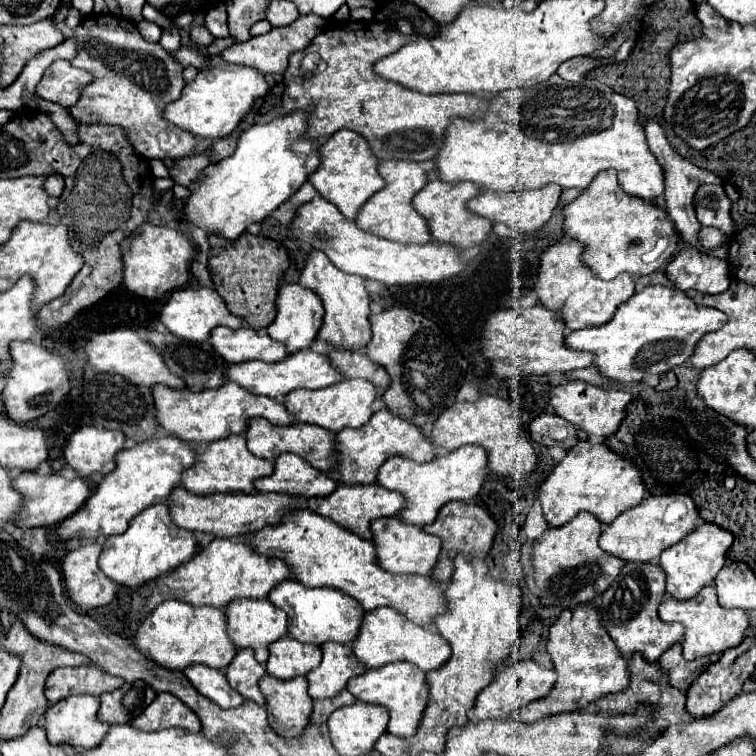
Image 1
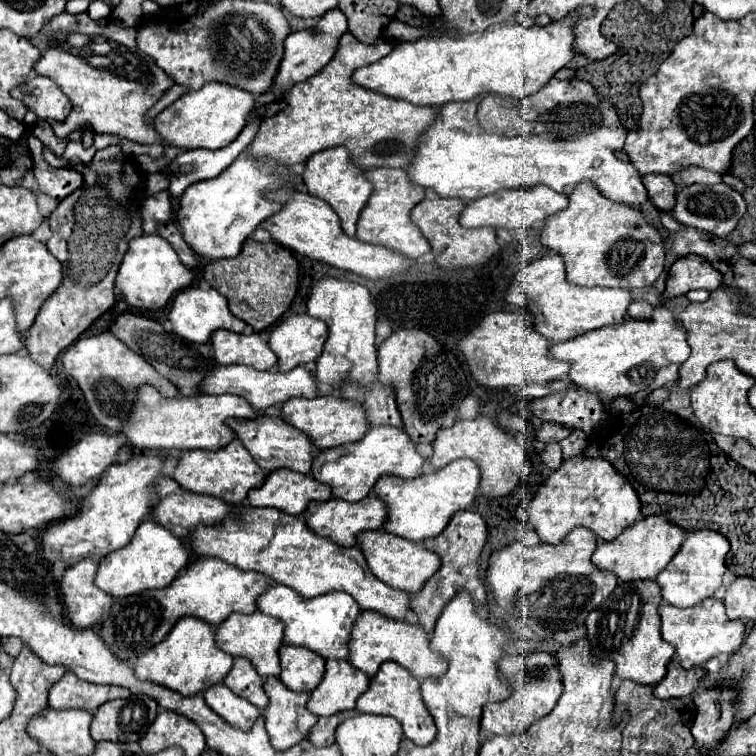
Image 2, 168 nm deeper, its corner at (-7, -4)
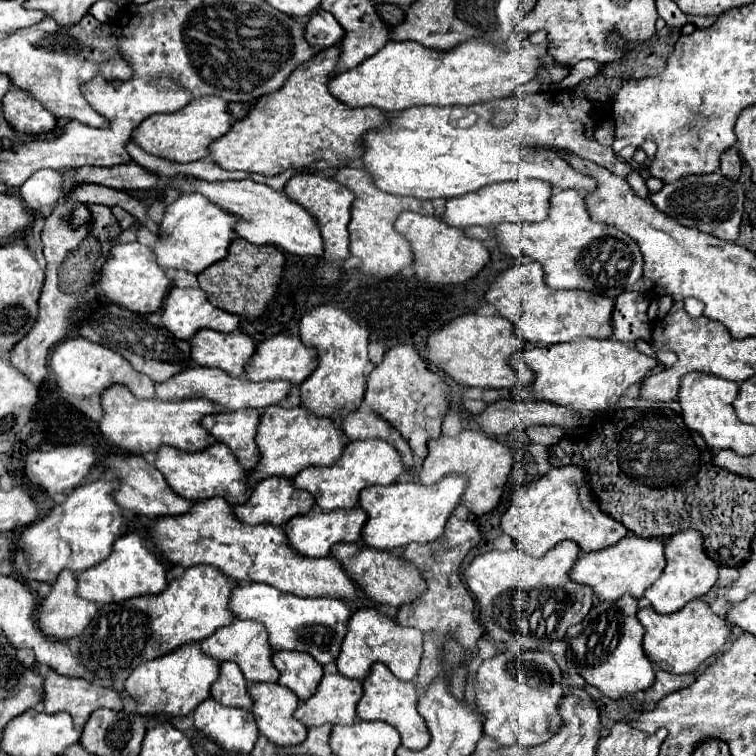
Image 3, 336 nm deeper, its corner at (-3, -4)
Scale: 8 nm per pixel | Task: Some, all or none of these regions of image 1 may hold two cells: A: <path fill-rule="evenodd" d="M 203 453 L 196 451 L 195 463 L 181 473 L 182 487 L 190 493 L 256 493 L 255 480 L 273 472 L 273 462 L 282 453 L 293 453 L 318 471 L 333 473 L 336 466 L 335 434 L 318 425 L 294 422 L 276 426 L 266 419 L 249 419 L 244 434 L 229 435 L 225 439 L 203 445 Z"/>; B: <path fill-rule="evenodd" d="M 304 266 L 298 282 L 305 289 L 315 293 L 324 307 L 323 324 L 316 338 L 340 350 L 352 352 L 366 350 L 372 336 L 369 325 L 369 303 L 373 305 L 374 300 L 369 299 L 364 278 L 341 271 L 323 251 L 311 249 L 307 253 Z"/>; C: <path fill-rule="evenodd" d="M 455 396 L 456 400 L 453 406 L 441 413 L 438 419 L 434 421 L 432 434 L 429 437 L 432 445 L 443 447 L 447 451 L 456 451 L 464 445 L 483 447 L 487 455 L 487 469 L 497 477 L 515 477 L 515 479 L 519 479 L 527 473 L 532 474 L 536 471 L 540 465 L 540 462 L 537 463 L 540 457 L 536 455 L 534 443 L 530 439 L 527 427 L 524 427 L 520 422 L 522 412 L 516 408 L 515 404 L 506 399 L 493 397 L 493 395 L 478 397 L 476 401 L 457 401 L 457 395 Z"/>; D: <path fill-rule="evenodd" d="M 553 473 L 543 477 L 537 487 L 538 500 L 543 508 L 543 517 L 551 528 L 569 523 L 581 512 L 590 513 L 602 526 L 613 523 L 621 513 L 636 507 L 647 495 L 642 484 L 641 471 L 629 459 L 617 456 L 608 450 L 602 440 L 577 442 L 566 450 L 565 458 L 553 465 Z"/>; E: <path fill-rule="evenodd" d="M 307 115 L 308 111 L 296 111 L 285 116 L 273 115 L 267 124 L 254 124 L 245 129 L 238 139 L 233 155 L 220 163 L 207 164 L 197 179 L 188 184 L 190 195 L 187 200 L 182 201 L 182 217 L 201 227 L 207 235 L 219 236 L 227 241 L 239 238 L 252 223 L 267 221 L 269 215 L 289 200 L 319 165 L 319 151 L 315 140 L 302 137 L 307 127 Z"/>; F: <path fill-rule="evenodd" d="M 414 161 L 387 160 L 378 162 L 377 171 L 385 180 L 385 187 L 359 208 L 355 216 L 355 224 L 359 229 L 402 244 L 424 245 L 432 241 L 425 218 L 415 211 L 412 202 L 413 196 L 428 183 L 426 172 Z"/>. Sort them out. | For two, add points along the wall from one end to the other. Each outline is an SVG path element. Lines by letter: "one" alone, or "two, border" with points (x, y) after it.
A: two, border (244, 434), (246, 446), (260, 458), (266, 458), (272, 462)
B: one
C: one
D: one
E: one
F: one

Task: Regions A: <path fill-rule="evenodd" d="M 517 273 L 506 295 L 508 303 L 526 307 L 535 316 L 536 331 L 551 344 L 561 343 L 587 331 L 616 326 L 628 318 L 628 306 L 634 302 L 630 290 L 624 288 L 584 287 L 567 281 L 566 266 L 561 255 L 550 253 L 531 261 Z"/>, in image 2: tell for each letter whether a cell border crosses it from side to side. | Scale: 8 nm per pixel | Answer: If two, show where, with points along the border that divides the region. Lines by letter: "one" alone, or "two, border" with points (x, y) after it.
A: one

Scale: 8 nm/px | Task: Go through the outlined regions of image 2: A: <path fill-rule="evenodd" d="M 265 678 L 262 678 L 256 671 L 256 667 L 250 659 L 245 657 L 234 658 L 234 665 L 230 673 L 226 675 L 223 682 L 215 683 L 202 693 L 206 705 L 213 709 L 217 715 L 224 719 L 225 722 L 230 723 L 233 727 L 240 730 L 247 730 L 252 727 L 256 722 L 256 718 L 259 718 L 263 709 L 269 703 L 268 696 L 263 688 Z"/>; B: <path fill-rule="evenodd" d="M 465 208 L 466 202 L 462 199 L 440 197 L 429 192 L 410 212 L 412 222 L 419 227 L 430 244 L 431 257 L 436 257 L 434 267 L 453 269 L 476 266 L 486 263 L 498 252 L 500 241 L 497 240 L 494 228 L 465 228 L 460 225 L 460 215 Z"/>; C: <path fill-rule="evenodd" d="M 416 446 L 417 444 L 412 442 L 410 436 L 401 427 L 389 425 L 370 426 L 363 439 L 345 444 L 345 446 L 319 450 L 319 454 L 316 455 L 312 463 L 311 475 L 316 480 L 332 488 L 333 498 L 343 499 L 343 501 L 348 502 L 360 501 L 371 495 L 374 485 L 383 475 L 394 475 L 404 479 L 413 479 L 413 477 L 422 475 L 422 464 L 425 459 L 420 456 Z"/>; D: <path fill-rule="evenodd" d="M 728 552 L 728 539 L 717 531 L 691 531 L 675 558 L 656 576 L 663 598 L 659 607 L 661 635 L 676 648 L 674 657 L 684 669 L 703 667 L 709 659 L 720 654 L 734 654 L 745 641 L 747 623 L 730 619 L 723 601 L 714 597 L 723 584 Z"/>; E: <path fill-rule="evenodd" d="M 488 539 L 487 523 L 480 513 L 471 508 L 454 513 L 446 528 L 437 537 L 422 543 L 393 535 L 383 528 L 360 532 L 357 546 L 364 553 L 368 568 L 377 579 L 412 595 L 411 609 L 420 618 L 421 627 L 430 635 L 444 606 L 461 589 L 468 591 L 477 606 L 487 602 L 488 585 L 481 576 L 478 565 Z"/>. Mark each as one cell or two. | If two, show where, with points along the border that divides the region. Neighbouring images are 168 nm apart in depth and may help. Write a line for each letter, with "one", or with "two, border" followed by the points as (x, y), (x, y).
A: two, border (222, 682), (233, 692), (246, 698), (261, 713)
B: one
C: one
D: two, border (713, 596), (704, 598), (700, 602), (686, 607), (663, 602)
E: two, border (422, 543), (439, 556), (440, 566), (425, 581), (421, 589), (412, 595)

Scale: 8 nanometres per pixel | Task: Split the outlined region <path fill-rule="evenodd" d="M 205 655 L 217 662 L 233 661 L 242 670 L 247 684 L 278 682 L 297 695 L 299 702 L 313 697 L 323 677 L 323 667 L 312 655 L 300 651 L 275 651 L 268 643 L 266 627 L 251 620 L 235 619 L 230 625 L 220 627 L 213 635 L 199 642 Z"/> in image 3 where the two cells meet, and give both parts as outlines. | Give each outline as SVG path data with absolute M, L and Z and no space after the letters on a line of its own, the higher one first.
M235 619L230 625L220 627L213 635L199 642L205 655L217 662L233 661L242 670L247 684L278 682L279 672L274 668L271 658L273 650L268 643L266 627L251 620Z
M300 651L273 652L271 658L279 672L278 683L297 695L299 702L313 697L323 677L323 667L312 655Z

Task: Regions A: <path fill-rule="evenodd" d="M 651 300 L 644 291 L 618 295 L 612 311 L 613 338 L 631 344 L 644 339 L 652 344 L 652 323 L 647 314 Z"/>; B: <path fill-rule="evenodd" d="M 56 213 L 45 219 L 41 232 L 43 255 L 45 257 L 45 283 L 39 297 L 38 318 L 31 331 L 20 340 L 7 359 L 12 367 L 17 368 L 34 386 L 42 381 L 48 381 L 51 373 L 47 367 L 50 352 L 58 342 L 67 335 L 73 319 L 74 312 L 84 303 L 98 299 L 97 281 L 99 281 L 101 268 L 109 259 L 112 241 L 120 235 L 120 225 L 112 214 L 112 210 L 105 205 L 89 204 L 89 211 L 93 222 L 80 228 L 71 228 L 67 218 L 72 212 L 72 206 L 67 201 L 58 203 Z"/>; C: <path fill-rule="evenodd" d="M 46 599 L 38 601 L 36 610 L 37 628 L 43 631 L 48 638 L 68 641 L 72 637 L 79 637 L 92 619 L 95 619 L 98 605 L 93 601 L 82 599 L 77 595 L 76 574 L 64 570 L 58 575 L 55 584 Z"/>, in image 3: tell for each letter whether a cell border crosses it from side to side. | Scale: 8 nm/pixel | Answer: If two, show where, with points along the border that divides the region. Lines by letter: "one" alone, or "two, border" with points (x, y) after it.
A: one
B: one
C: one

